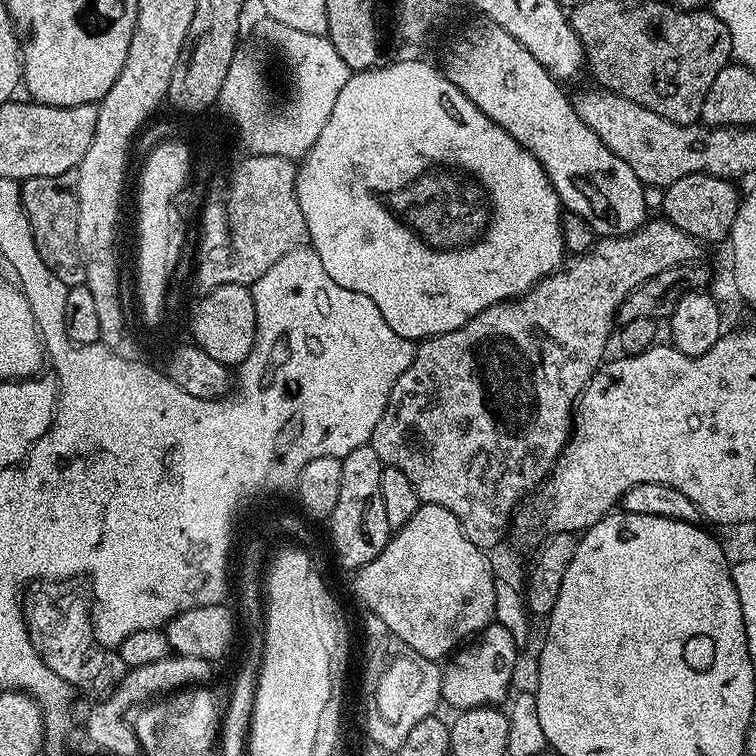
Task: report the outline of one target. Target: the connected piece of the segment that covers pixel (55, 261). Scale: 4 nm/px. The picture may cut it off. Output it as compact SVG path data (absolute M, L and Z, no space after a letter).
M79 171L63 172L42 178L30 178L20 186L20 198L24 214L30 222L30 230L34 234L34 242L38 246L38 254L42 254L42 262L62 278L69 288L84 283L86 266L78 244L78 210L80 198L76 195Z

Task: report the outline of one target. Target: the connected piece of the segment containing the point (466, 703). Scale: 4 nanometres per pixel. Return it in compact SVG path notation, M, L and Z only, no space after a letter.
M497 622L489 624L471 643L461 647L447 661L448 668L446 664L440 682L443 703L453 704L456 710L503 705L504 695L506 700L509 695L508 687L512 684L512 675L516 672L516 651L518 645L515 638Z

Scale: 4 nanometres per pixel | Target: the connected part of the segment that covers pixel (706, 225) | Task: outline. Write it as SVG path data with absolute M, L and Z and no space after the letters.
M708 172L686 174L686 178L678 178L678 182L663 189L663 219L669 220L678 230L686 230L694 239L708 244L720 244L729 239L734 226L734 218L740 209L742 192L735 188L731 179L723 176L712 176Z

